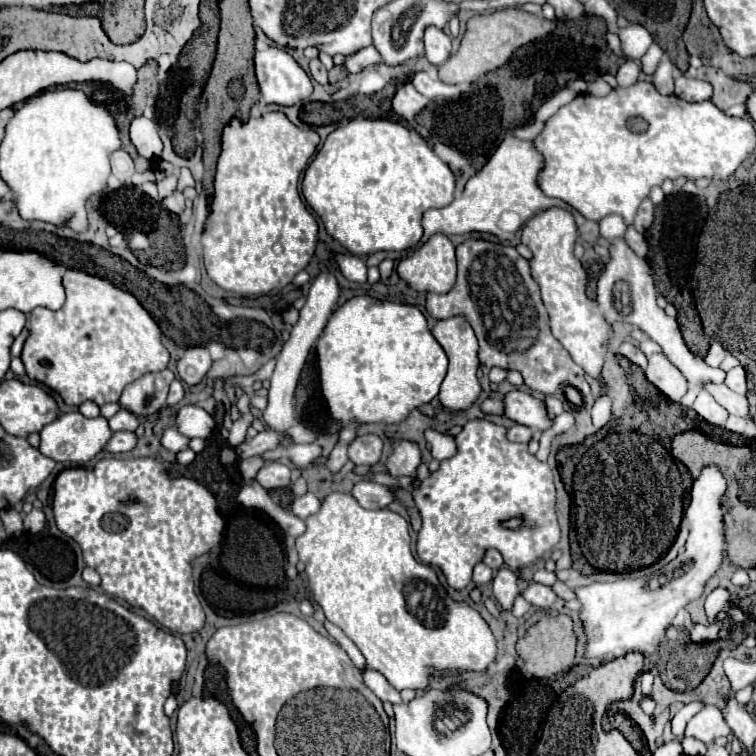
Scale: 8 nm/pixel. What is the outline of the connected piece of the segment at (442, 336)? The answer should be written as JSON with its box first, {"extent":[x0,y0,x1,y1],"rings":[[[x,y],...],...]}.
{"extent":[432,316,480,410],"rings":[[[452,316],[452,318],[446,318],[446,320],[438,320],[436,326],[432,328],[432,334],[440,342],[440,346],[444,348],[444,352],[450,360],[448,374],[442,382],[438,398],[440,398],[440,402],[446,410],[466,410],[468,406],[472,406],[478,400],[478,394],[480,394],[480,384],[478,384],[478,378],[476,378],[476,372],[478,372],[478,366],[480,366],[476,334],[474,334],[472,326],[468,324],[468,320],[464,316]]]}

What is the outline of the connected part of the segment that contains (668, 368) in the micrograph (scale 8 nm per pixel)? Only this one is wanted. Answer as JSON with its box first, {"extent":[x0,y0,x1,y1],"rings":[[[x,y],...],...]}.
{"extent":[646,354,686,402],"rings":[[[652,354],[648,358],[646,378],[672,402],[678,402],[686,394],[686,378],[664,354]]]}

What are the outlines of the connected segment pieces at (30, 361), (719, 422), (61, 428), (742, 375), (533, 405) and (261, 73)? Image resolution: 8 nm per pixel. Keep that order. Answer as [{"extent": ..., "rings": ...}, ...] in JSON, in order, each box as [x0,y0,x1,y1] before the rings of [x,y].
[{"extent":[20,270,170,406],"rings":[[[66,270],[62,284],[66,290],[66,304],[62,310],[52,312],[48,308],[36,308],[30,312],[30,336],[24,342],[20,356],[30,380],[54,390],[68,406],[80,406],[86,400],[104,406],[108,402],[118,402],[124,386],[148,372],[158,372],[168,366],[170,352],[162,344],[162,330],[134,296],[112,286],[108,280],[84,274],[80,270]]]},{"extent":[692,390,728,426],"rings":[[[702,390],[702,392],[698,394],[698,398],[694,400],[692,408],[694,408],[706,422],[710,422],[710,424],[714,424],[714,426],[724,426],[724,422],[726,422],[726,418],[728,418],[726,408],[722,408],[722,406],[712,398],[712,394],[706,392],[706,390]]]},{"extent":[40,412,112,464],"rings":[[[68,412],[62,414],[60,418],[56,418],[54,422],[46,424],[40,430],[40,452],[56,462],[76,462],[76,464],[84,464],[88,460],[92,460],[110,440],[112,430],[106,422],[106,418],[98,416],[98,418],[84,418],[80,412]]]},{"extent":[726,366,746,394],"rings":[[[736,366],[726,376],[726,386],[738,394],[746,394],[746,372],[742,366]]]},{"extent":[504,390,552,430],"rings":[[[514,390],[504,396],[504,402],[506,402],[504,410],[506,418],[524,424],[532,430],[546,430],[552,426],[552,418],[546,412],[544,398],[538,398],[522,390]]]},{"extent":[256,46,312,106],"rings":[[[270,46],[256,54],[256,78],[264,104],[294,106],[308,102],[312,94],[312,82],[298,62],[278,46]]]}]

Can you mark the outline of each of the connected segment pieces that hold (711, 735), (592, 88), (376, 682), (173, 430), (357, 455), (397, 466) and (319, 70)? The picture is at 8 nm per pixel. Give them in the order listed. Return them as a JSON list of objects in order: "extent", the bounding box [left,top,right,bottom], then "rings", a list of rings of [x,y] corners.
[{"extent":[686,706,732,744],"rings":[[[708,706],[708,716],[694,716],[686,726],[686,736],[694,736],[704,744],[720,738],[730,736],[732,730],[726,724],[718,706]]]},{"extent":[586,78,610,96],"rings":[[[598,78],[596,82],[590,82],[588,88],[586,88],[586,94],[592,94],[592,96],[606,96],[610,92],[610,84],[606,84],[602,78]]]},{"extent":[364,670,402,704],"rings":[[[366,670],[364,672],[364,684],[382,700],[382,702],[390,702],[390,704],[400,704],[402,698],[400,698],[400,692],[396,688],[392,688],[388,684],[388,680],[378,674],[376,670]]]},{"extent":[162,426,190,452],"rings":[[[170,426],[170,428],[164,432],[164,436],[162,436],[162,446],[164,446],[166,450],[172,450],[172,452],[186,450],[188,444],[190,444],[190,438],[188,438],[188,436],[182,436],[176,426]]]},{"extent":[348,434,382,466],"rings":[[[372,434],[356,436],[354,442],[348,446],[348,458],[356,466],[374,466],[382,454],[382,440]]]},{"extent":[386,440,420,476],"rings":[[[400,440],[394,444],[394,452],[390,454],[386,466],[388,472],[394,476],[414,476],[420,464],[420,448],[414,442]]]},{"extent":[310,60,328,86],"rings":[[[312,60],[312,62],[310,62],[310,76],[312,76],[318,84],[322,84],[322,86],[328,84],[328,70],[324,68],[324,64],[322,64],[320,60]]]}]

